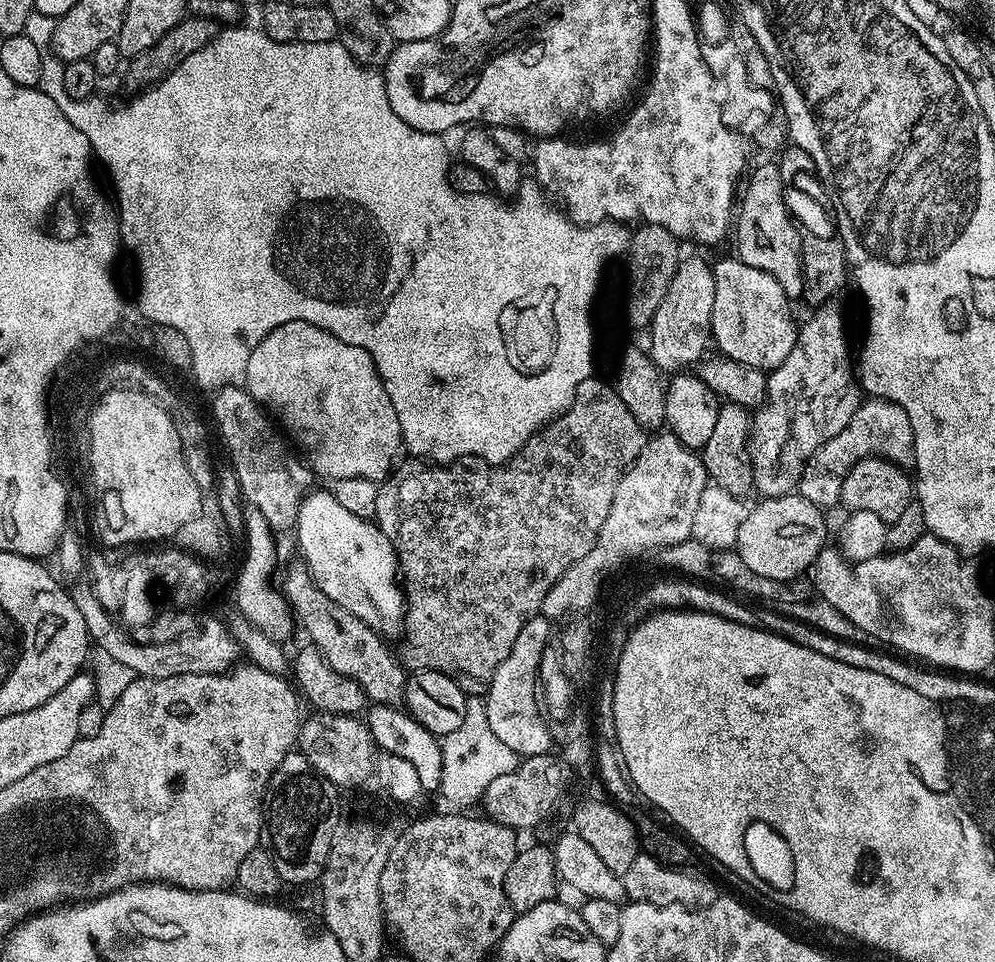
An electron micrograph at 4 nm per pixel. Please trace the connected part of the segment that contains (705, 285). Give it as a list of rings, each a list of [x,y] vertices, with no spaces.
[[[694,258],[681,259],[648,327],[648,353],[658,370],[674,374],[695,365],[705,355],[704,350],[711,337],[713,306],[714,277],[711,265]]]

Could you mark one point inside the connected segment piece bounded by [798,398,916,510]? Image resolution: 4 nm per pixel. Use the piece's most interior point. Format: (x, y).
(880, 428)

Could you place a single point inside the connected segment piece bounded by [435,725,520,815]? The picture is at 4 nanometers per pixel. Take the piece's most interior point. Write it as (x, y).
(467, 769)

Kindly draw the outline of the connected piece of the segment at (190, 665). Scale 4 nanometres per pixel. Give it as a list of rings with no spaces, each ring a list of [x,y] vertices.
[[[92,590],[73,591],[71,598],[78,610],[82,610],[89,641],[96,648],[106,650],[110,658],[118,658],[122,666],[130,666],[130,670],[134,670],[137,677],[161,680],[182,674],[224,674],[237,663],[236,640],[227,632],[223,619],[219,619],[216,624],[208,624],[208,628],[203,627],[204,640],[196,640],[196,636],[192,636],[192,640],[180,640],[180,644],[168,644],[168,648],[132,648],[132,642],[128,644],[132,636],[109,615]]]

